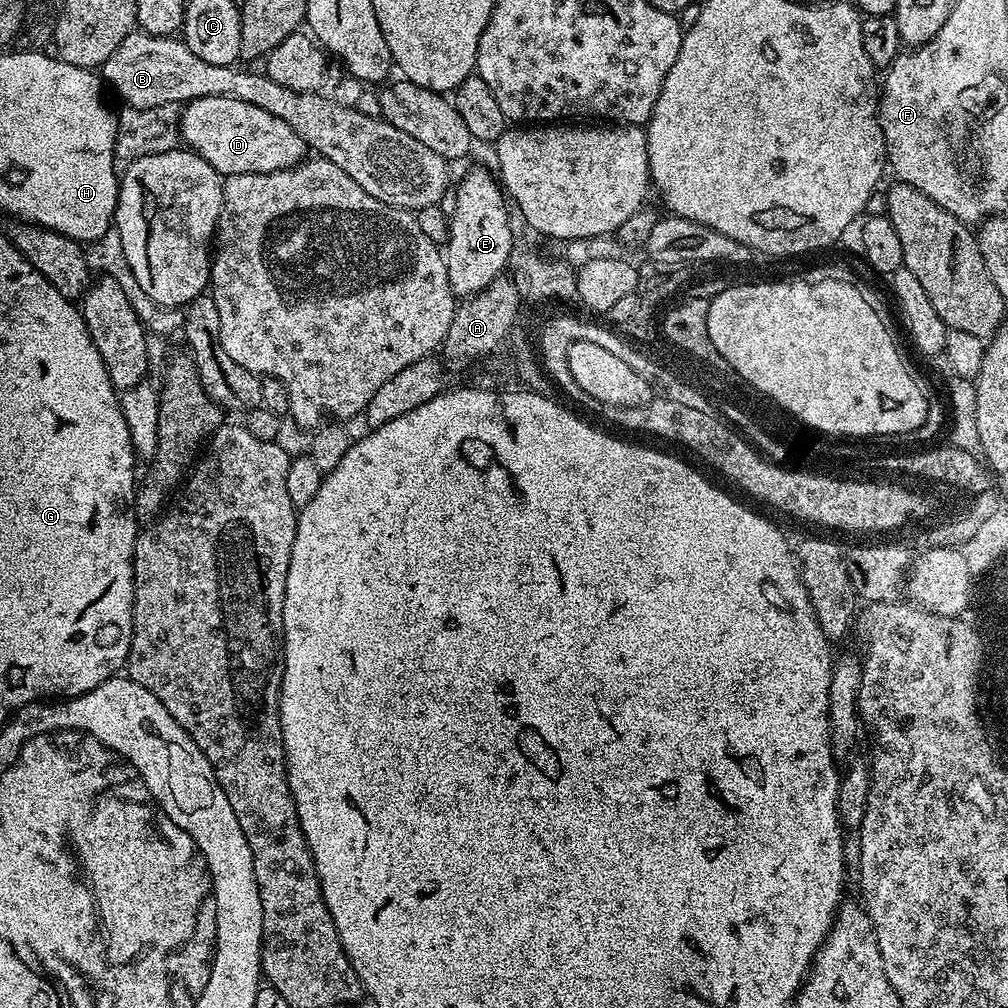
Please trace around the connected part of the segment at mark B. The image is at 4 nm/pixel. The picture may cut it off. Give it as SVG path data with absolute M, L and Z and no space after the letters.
M134 30L119 43L118 49L114 50L110 58L101 65L100 74L103 81L107 85L109 83L117 94L126 100L124 102L129 107L148 108L168 104L180 106L198 98L224 96L238 98L239 101L249 102L250 105L267 110L275 117L281 118L298 133L311 151L316 150L317 155L341 167L346 174L350 175L350 178L354 178L354 182L358 182L358 186L362 186L362 190L366 190L366 194L378 198L378 202L386 202L386 206L409 210L434 207L439 205L443 195L450 188L449 161L434 154L434 150L430 150L427 146L422 146L422 142L410 138L410 134L405 134L403 130L390 126L390 122L381 120L379 115L367 116L366 113L359 112L356 108L322 95L324 94L322 92L290 90L290 88L276 84L268 76L254 74L246 68L238 69L239 67L236 66L214 66L213 63L203 62L202 58L198 58L189 50L183 39L179 37L154 36L148 32Z

